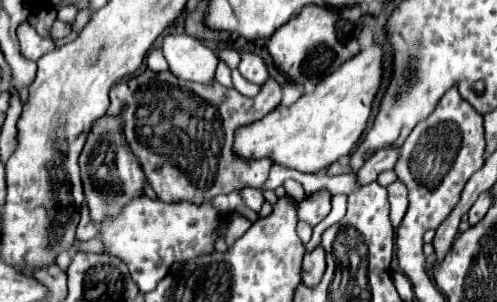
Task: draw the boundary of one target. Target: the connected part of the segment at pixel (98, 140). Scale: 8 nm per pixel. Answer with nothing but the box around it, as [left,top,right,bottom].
[80,117,146,225]

